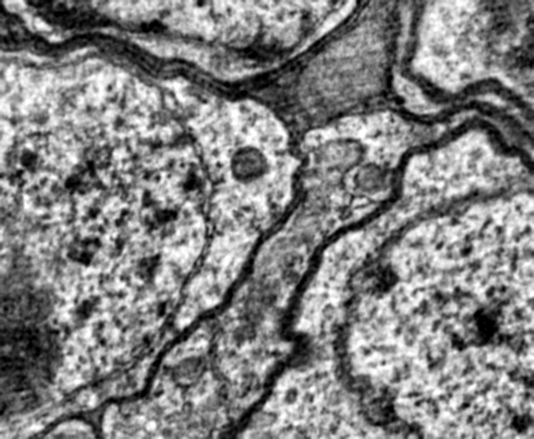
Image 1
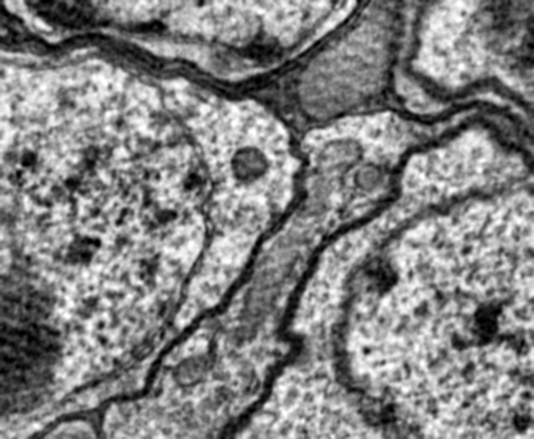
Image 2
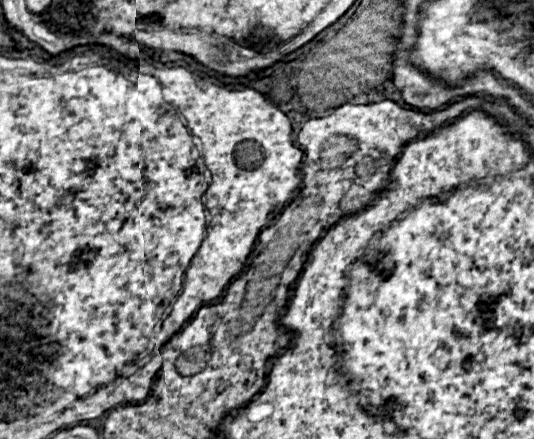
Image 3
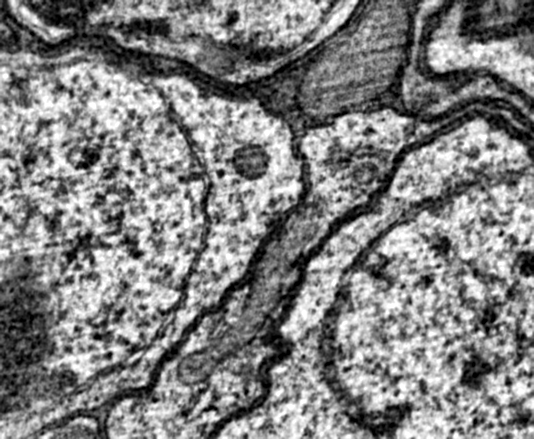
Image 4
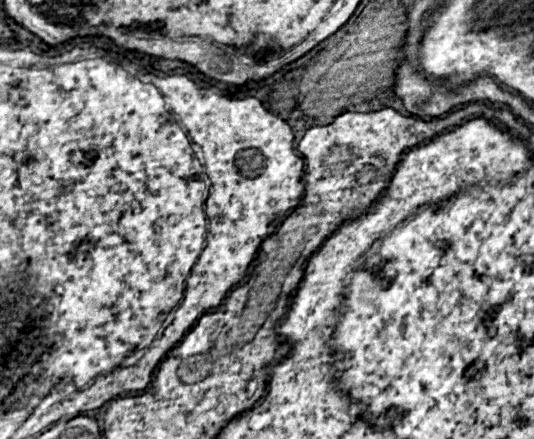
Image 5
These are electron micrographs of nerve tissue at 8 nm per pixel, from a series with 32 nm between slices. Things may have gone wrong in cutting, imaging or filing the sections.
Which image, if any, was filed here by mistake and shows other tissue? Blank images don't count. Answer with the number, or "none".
none

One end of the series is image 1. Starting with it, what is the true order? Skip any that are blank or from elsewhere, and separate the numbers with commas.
1, 2, 3, 5, 4

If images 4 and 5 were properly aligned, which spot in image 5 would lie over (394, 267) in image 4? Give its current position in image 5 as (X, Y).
(394, 267)

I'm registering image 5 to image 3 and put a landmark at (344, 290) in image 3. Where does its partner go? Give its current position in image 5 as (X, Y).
(345, 299)

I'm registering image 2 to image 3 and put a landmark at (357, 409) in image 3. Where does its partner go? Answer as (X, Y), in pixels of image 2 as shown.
(358, 418)

